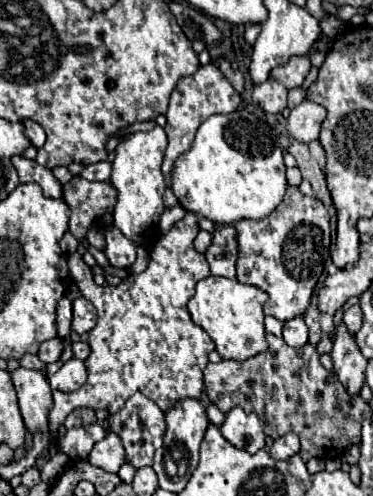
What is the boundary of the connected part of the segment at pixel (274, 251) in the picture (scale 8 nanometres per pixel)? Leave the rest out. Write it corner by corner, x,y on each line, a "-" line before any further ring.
287,186
283,202
265,218
241,220
233,224
239,234
239,260
237,260
237,280
243,284
255,284
269,294
265,304
265,314
281,322
303,316
309,308
311,294
323,272
325,258
329,258
329,214
325,206
311,196
303,196
297,186

